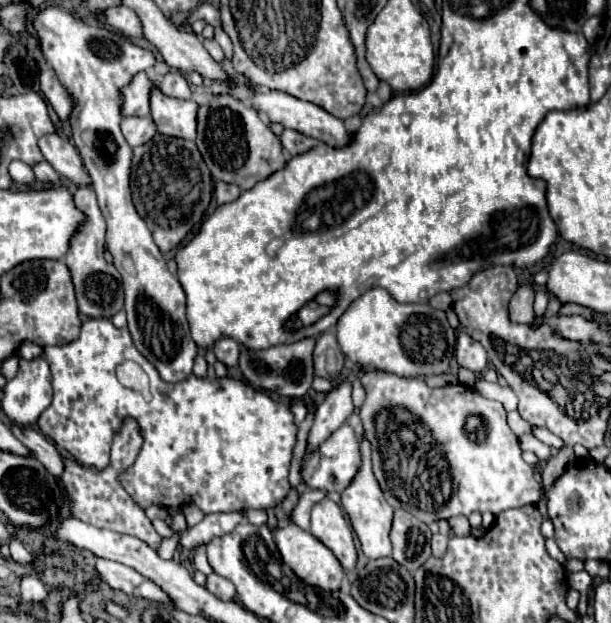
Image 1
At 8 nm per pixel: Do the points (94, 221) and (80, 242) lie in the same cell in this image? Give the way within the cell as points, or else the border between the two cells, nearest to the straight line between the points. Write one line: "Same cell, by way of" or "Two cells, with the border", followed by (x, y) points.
Same cell, by way of (90, 230)

